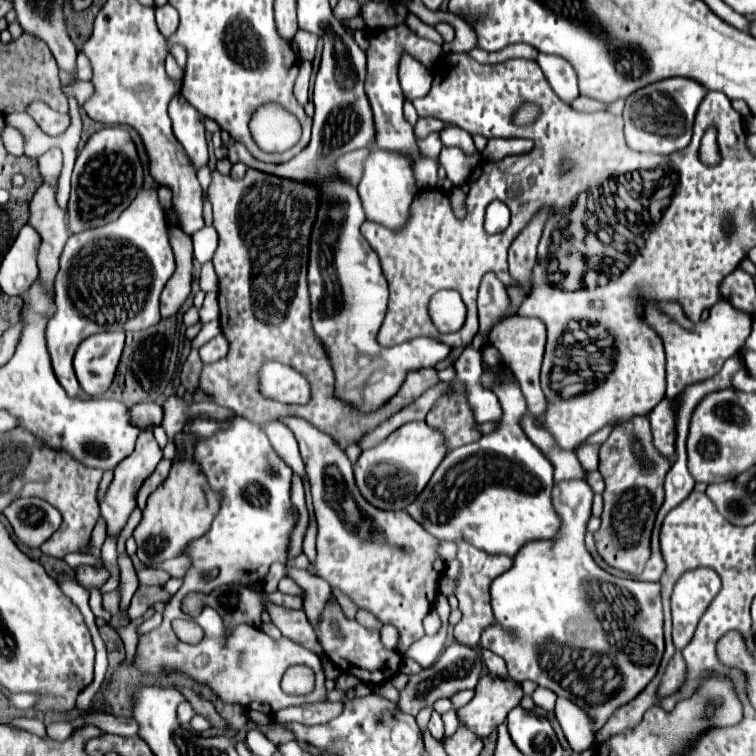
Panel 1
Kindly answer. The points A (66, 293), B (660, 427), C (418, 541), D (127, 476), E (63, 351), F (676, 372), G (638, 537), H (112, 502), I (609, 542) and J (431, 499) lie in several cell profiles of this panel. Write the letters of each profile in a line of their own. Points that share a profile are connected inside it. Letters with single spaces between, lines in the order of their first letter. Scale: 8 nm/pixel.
A E
B
C
D H
F
G I
J

